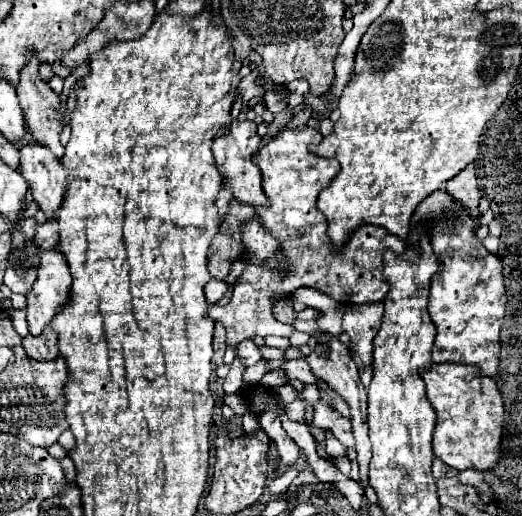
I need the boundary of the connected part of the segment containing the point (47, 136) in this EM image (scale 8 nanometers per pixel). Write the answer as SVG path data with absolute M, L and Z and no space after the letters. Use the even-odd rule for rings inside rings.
M30 60L26 72L22 72L22 84L16 94L20 98L32 140L62 158L64 146L60 144L60 130L64 126L64 114L60 114L60 96L38 76L38 60Z

